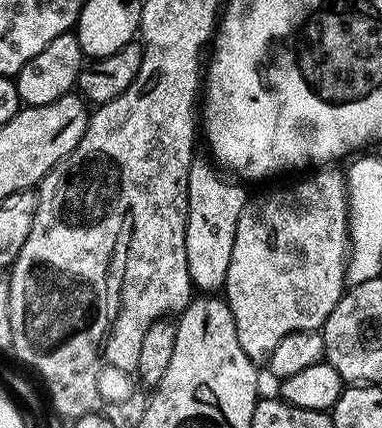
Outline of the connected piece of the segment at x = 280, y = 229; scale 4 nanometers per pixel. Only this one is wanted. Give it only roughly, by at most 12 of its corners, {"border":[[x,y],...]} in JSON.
{"border":[[339,168],[244,209],[225,301],[245,356],[348,289]]}

